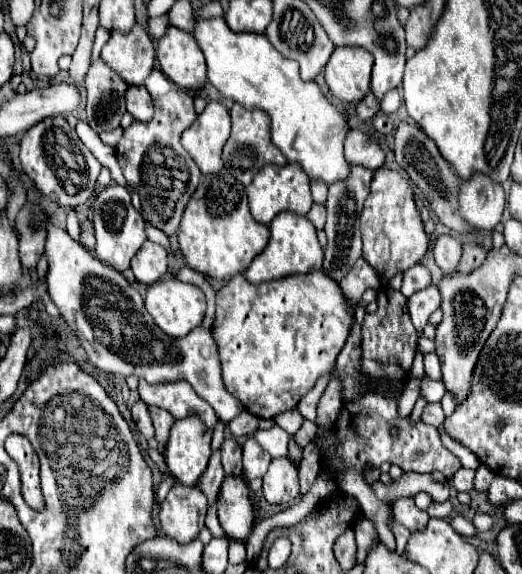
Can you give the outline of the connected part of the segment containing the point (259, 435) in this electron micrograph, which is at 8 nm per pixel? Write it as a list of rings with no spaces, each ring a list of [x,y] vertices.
[[[273,426],[269,430],[257,430],[253,438],[263,446],[265,452],[271,454],[271,458],[287,458],[287,446],[291,436],[283,428]]]

